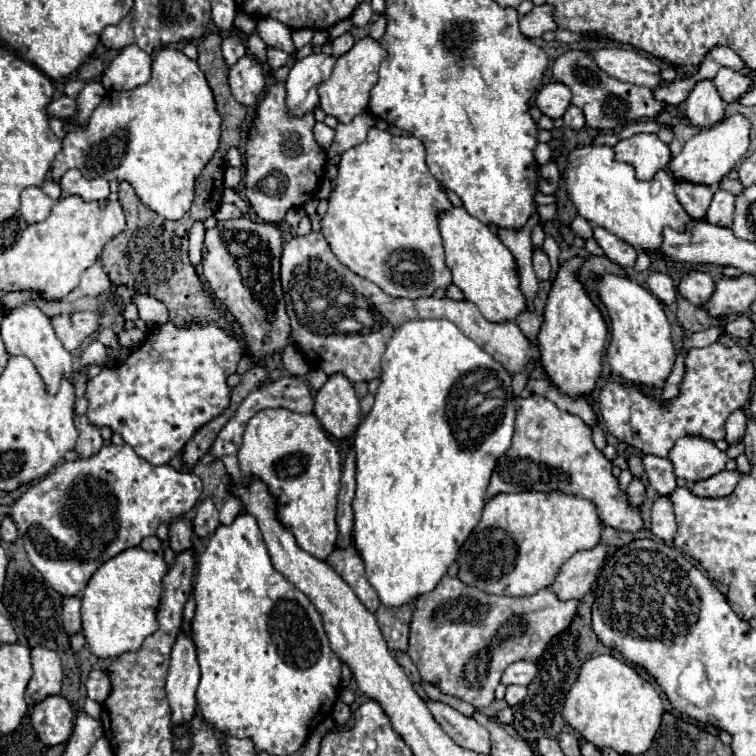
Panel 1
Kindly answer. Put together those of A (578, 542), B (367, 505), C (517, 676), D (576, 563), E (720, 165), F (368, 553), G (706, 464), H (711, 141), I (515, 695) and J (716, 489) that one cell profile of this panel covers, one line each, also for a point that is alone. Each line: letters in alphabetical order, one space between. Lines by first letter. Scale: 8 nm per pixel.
A
B F
C
D
E H
G
I
J

